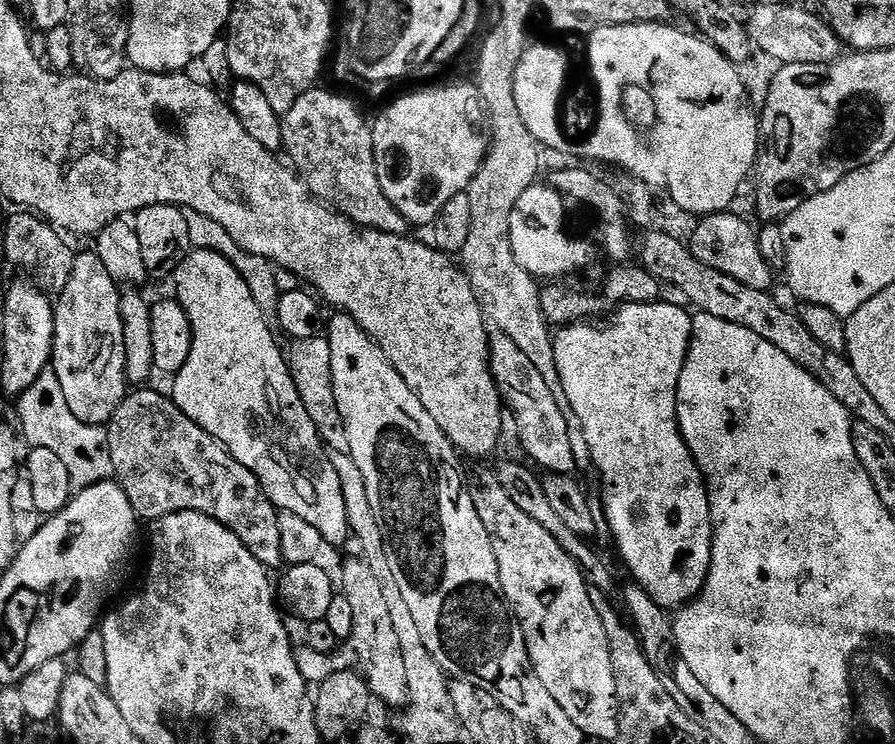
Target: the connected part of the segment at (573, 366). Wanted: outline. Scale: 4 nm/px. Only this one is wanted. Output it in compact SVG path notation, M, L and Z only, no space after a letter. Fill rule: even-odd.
M625 304L620 313L613 318L612 324L605 328L595 328L592 322L565 324L553 335L554 366L558 366L558 378L562 378L562 390L566 390L566 398L570 402L574 414L578 414L578 422L582 422L582 434L586 434L586 446L590 446L590 464L600 471L600 484L604 487L604 516L608 519L608 528L616 539L616 548L628 567L633 581L644 588L646 594L667 610L679 610L685 604L699 596L704 589L708 571L712 565L712 511L708 501L708 486L696 459L690 454L686 442L680 433L676 417L676 395L678 394L678 378L682 378L682 366L686 362L686 354L692 337L693 313L687 307L679 308L676 304Z

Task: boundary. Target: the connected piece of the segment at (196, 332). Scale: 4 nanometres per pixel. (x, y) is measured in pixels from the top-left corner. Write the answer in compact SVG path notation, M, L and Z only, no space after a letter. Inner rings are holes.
M210 250L189 252L188 257L176 268L175 280L176 292L174 292L174 296L180 301L190 318L192 345L190 346L190 358L186 358L186 366L182 366L182 370L176 373L171 381L171 384L173 383L172 392L170 391L171 399L175 400L176 405L182 410L182 414L186 414L186 418L190 418L195 424L202 426L202 430L206 430L206 434L210 434L219 444L224 445L235 460L242 462L242 466L246 466L246 470L250 470L254 474L254 478L258 478L262 490L280 512L298 514L298 518L310 522L310 526L315 526L318 534L322 534L325 545L340 544L344 539L347 541L350 533L346 518L346 501L342 499L342 484L338 482L338 476L332 466L329 453L320 443L318 430L314 430L314 422L310 422L310 414L306 414L306 406L302 406L302 398L298 398L298 386L294 386L294 378L288 369L285 353L282 351L281 345L280 348L276 345L277 333L274 331L269 317L265 316L262 310L258 310L258 302L254 302L254 298L250 295L250 286L246 286L246 280L242 278L242 274L238 274L238 270L234 270L234 266L229 260L222 258L222 254L214 254Z

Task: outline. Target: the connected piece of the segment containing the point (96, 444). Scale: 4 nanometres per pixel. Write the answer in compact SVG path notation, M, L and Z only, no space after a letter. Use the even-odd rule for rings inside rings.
M50 370L38 374L34 384L18 397L18 404L20 404L18 428L23 439L25 436L32 448L46 447L57 456L62 465L66 466L66 474L69 475L73 489L89 488L112 476L107 427L87 424L74 418L70 406L66 406L66 394L62 394L58 374Z

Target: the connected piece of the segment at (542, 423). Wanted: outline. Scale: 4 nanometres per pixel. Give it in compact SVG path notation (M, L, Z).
M493 331L488 337L488 365L492 367L492 377L496 383L496 389L500 392L501 401L506 405L507 411L508 408L512 411L512 416L516 419L516 432L520 435L520 444L524 447L525 454L533 460L531 463L537 469L545 468L544 472L548 474L575 473L578 461L574 458L574 446L570 446L568 423L562 410L558 410L558 402L554 398L554 394L550 394L550 389L546 387L542 374L538 374L534 362L530 362L530 358L526 358L526 354L522 354L522 350L518 350L518 346L514 346L514 342L510 342L510 338L506 338L506 334Z

